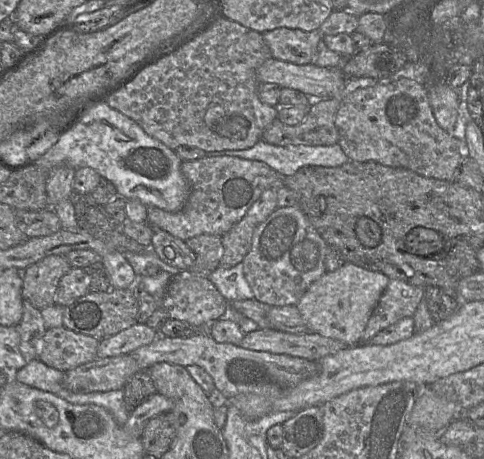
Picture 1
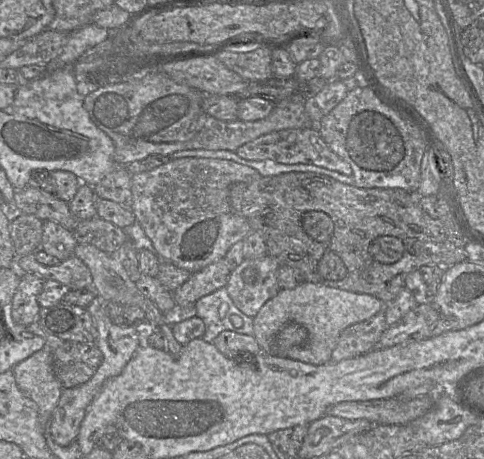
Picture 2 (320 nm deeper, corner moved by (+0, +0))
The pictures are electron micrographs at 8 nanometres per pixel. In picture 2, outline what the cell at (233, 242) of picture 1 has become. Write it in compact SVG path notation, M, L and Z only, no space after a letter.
M224 258L192 273L189 279L173 292L173 299L181 306L193 306L203 296L226 287L230 270Z

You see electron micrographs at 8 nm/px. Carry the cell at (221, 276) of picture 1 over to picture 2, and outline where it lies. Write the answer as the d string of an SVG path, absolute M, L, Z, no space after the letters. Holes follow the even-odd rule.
M226 287L203 296L196 304L196 316L204 321L206 331L202 337L213 343L214 339L223 331L235 331L244 335L254 336L254 323L251 317L242 313L228 295ZM231 316L239 316L243 325L240 328L233 326Z

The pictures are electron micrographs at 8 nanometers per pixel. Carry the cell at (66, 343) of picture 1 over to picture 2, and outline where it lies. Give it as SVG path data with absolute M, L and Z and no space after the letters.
M64 341L52 353L54 373L63 389L87 382L103 361L103 354L95 344Z

